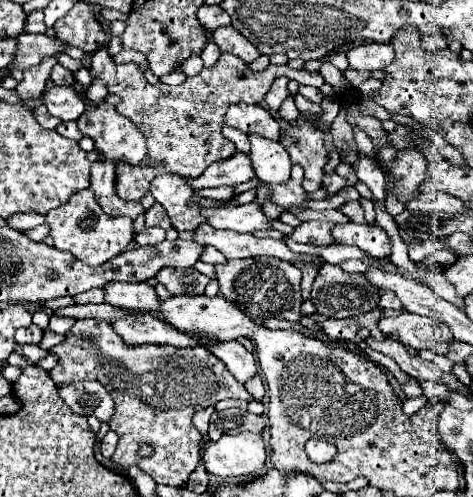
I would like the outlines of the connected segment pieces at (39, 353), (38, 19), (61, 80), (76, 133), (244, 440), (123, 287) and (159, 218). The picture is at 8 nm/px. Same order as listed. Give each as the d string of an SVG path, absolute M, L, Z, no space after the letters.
M26 344L26 346L22 346L22 354L24 354L24 358L26 358L30 364L38 364L40 358L48 356L48 352L42 350L42 348L36 346L36 344Z
M36 10L28 14L26 20L26 32L34 32L34 34L44 34L46 24L44 22L44 13L42 10Z
M56 64L54 66L54 70L52 70L52 82L54 84L64 84L64 86L70 86L72 84L72 72L70 70L66 70L66 68L62 68L60 64Z
M62 122L62 124L56 128L56 132L62 134L62 136L66 136L66 138L70 138L70 140L76 140L76 142L82 138L82 132L78 130L76 122Z
M242 432L234 436L222 436L218 442L206 448L204 466L206 472L218 478L248 476L256 478L266 464L268 452L262 434Z
M110 282L106 288L106 302L116 308L140 310L140 312L158 312L160 298L152 286L146 282Z
M156 202L150 210L146 210L145 226L147 228L158 226L158 228L164 228L165 231L172 228L172 224L170 224L170 218L168 218L168 214L166 214L166 210Z

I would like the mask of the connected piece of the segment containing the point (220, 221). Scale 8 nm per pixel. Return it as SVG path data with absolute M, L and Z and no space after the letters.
M250 202L244 206L218 206L202 208L200 214L214 230L234 230L234 232L256 232L270 228L270 218L262 214L260 204Z

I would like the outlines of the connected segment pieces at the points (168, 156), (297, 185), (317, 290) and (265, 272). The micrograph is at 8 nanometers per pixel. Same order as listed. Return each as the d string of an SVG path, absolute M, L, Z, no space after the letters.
M108 48L94 52L90 62L92 78L98 78L106 84L108 94L116 94L120 104L116 112L126 116L146 138L146 156L140 164L128 164L120 161L116 166L116 194L124 200L140 200L148 190L150 182L160 174L178 174L182 178L198 178L210 164L232 158L236 146L222 136L224 114L230 104L260 104L270 90L276 76L286 76L298 84L308 84L320 88L324 78L320 72L292 70L288 66L268 66L262 72L252 72L248 66L234 54L220 54L220 60L214 68L204 68L198 76L186 78L180 86L166 84L148 84L142 70L134 62L116 64L108 54Z
M294 166L290 178L282 184L270 184L270 200L282 206L300 206L308 202L306 190L302 188L302 168Z
M322 264L312 284L312 302L316 304L316 310L328 318L354 318L358 314L372 312L378 308L378 300L380 288L368 284L364 274L348 274L340 266L332 264Z
M278 258L268 260L230 260L224 266L216 266L220 294L238 304L242 312L250 316L272 316L284 322L302 322L306 314L302 314L302 296L300 296L300 270L288 262Z

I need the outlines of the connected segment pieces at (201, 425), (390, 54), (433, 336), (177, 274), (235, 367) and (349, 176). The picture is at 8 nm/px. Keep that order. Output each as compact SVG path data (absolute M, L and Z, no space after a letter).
M210 406L210 408L206 408L206 410L202 410L202 412L196 412L194 414L194 418L192 418L192 422L194 422L194 426L196 426L196 430L206 438L206 430L208 430L208 420L210 420L210 416L212 416L212 412L214 412L214 406Z
M360 44L346 52L352 70L384 70L394 62L394 50L390 44Z
M402 312L394 318L380 318L378 326L384 336L396 334L402 344L408 344L416 350L432 350L438 344L452 340L452 332L446 328L446 324L410 312Z
M162 268L156 276L156 280L160 284L164 284L174 296L182 296L182 294L204 294L206 284L210 282L208 276L188 268Z
M228 340L228 342L218 342L210 348L214 356L218 356L224 366L230 370L230 374L240 382L246 384L252 376L256 376L256 360L252 352L248 352L240 342Z
M340 162L340 164L338 164L338 168L336 168L336 174L340 174L340 176L348 182L348 186L354 186L354 184L358 182L358 178L356 178L356 174L354 174L354 168L352 168L350 164Z

